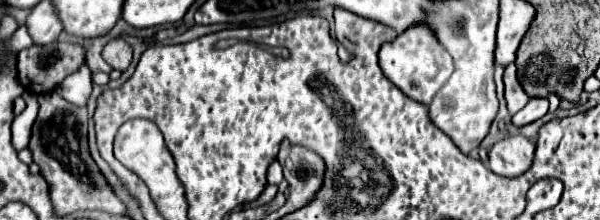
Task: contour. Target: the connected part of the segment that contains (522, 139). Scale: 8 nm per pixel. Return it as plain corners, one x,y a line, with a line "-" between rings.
525,135
507,137
489,149
489,169
501,177
519,177
531,167
533,153
533,139

